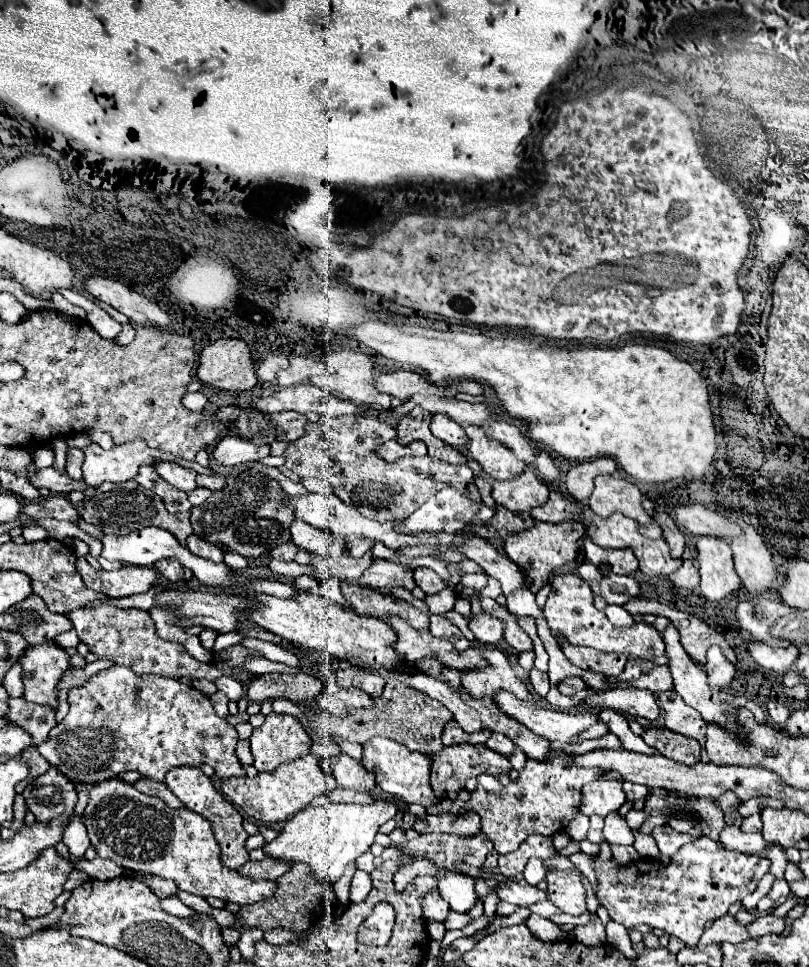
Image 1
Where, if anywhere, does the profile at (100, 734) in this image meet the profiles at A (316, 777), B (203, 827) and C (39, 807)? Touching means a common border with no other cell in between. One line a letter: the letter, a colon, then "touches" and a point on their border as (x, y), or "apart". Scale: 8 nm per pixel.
A: touches (233, 777)
B: touches (104, 780)
C: touches (62, 773)

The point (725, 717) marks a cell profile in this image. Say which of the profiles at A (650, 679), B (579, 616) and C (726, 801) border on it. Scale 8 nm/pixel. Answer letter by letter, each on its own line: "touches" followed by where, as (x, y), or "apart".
A: touches (671, 676)
B: touches (664, 645)
C: apart

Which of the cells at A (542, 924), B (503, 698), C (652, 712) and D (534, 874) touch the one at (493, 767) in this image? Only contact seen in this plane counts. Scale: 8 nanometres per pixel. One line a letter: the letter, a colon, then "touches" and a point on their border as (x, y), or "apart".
A: apart
B: apart
C: apart
D: apart

